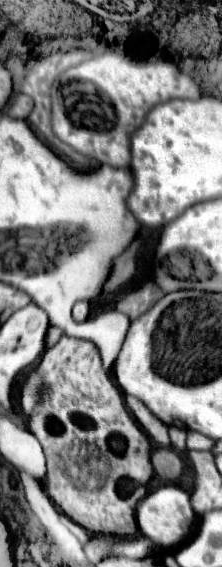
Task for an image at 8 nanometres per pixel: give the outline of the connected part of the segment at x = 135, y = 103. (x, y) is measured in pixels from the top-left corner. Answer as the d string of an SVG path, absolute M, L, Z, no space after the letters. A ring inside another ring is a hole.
M104 52L76 70L62 72L52 84L52 130L76 152L114 168L128 168L128 136L142 124L146 112L172 98L200 98L200 86L178 70L176 64L134 60L124 54ZM76 112L76 118L70 114Z

